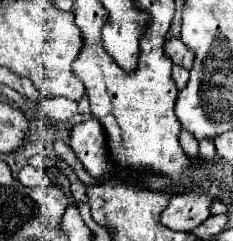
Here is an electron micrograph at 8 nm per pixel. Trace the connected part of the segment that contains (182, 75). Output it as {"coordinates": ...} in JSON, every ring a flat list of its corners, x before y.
{"coordinates":[[173,66,173,82,175,82,177,90,183,90,187,80,189,80,189,70,185,70,181,66]]}

